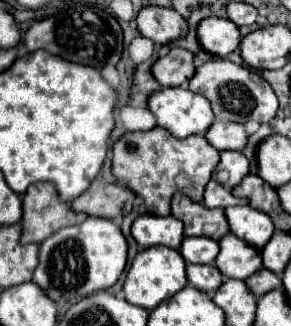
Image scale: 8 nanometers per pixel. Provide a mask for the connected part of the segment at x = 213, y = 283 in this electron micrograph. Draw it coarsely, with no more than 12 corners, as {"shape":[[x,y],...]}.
{"shape":[[187,265],[189,285],[213,293],[223,283],[215,265]]}

